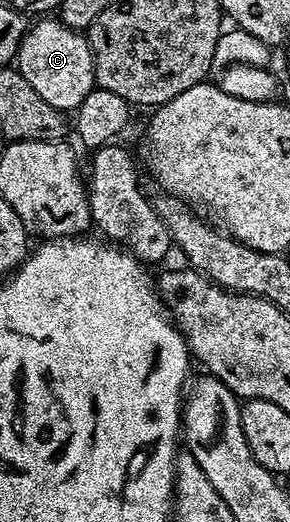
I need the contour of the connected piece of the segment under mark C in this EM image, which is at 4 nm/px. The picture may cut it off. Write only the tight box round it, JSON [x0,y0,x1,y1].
[16,18,96,111]

